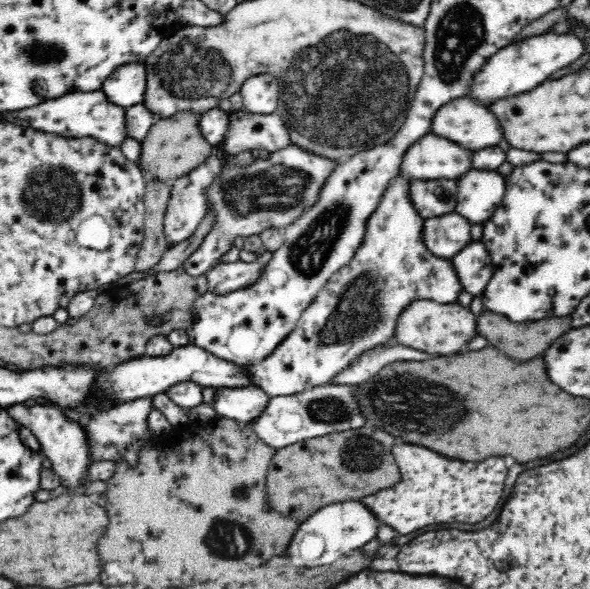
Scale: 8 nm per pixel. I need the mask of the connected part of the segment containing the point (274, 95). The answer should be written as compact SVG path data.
M266 73L247 78L240 93L248 113L272 114L281 107L280 87L274 75Z

